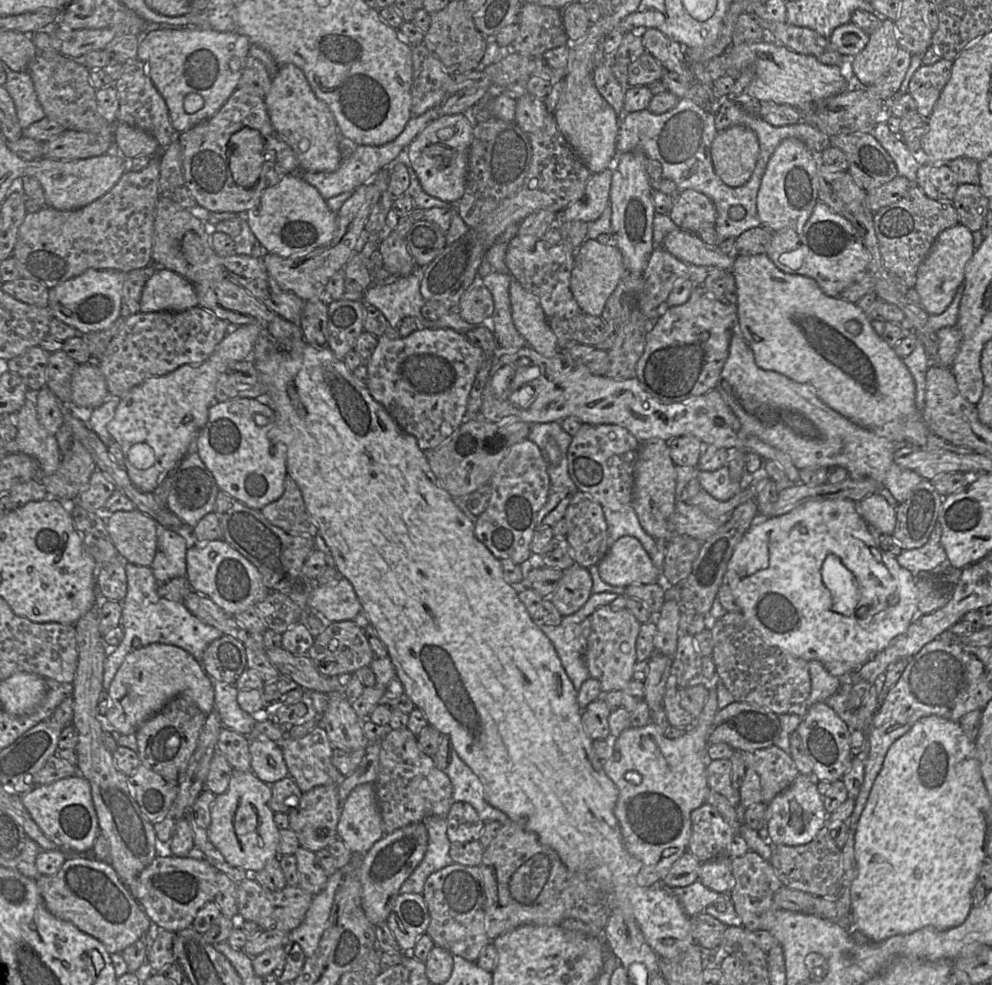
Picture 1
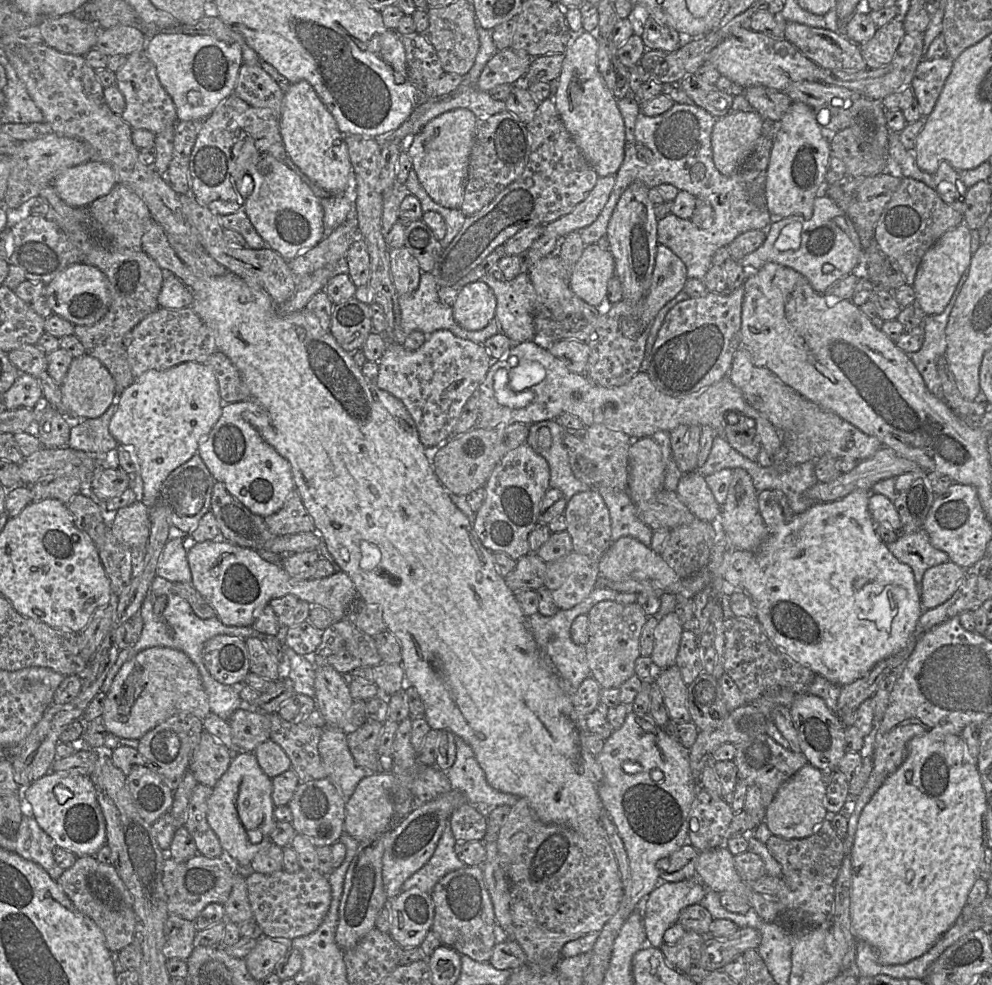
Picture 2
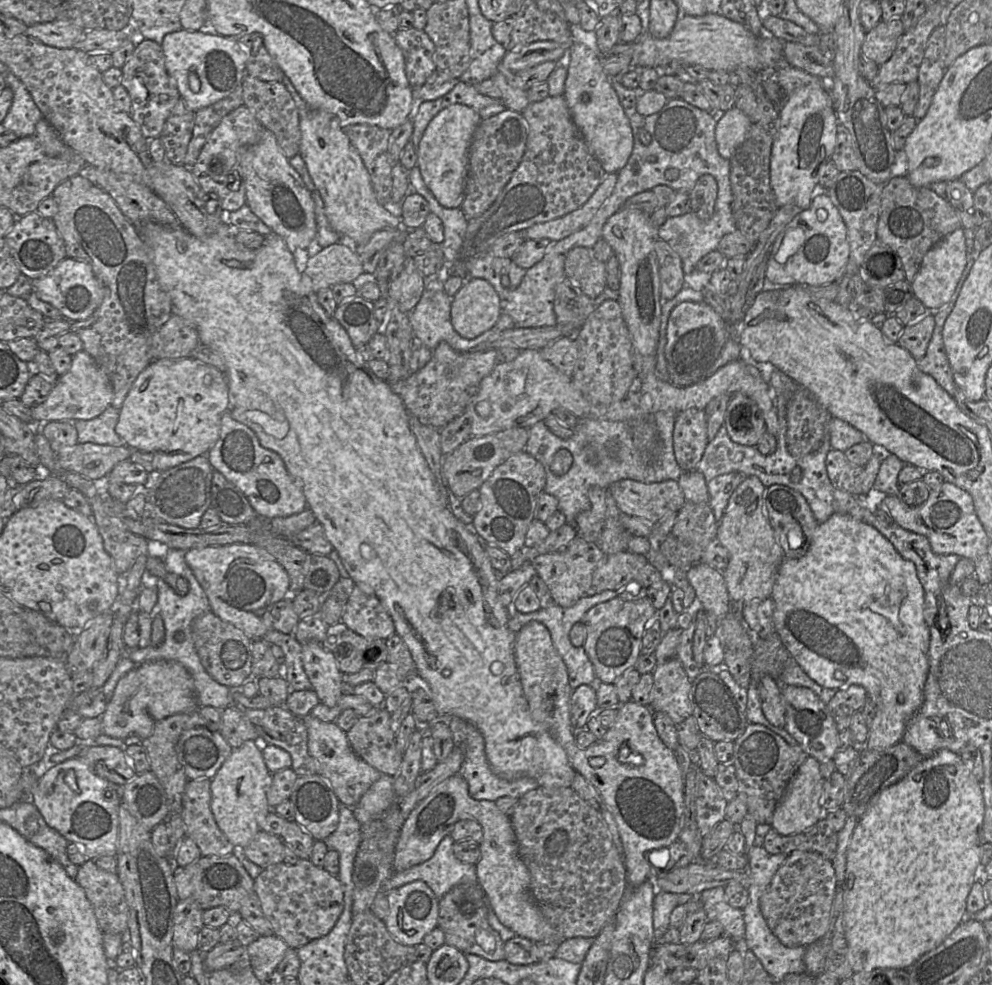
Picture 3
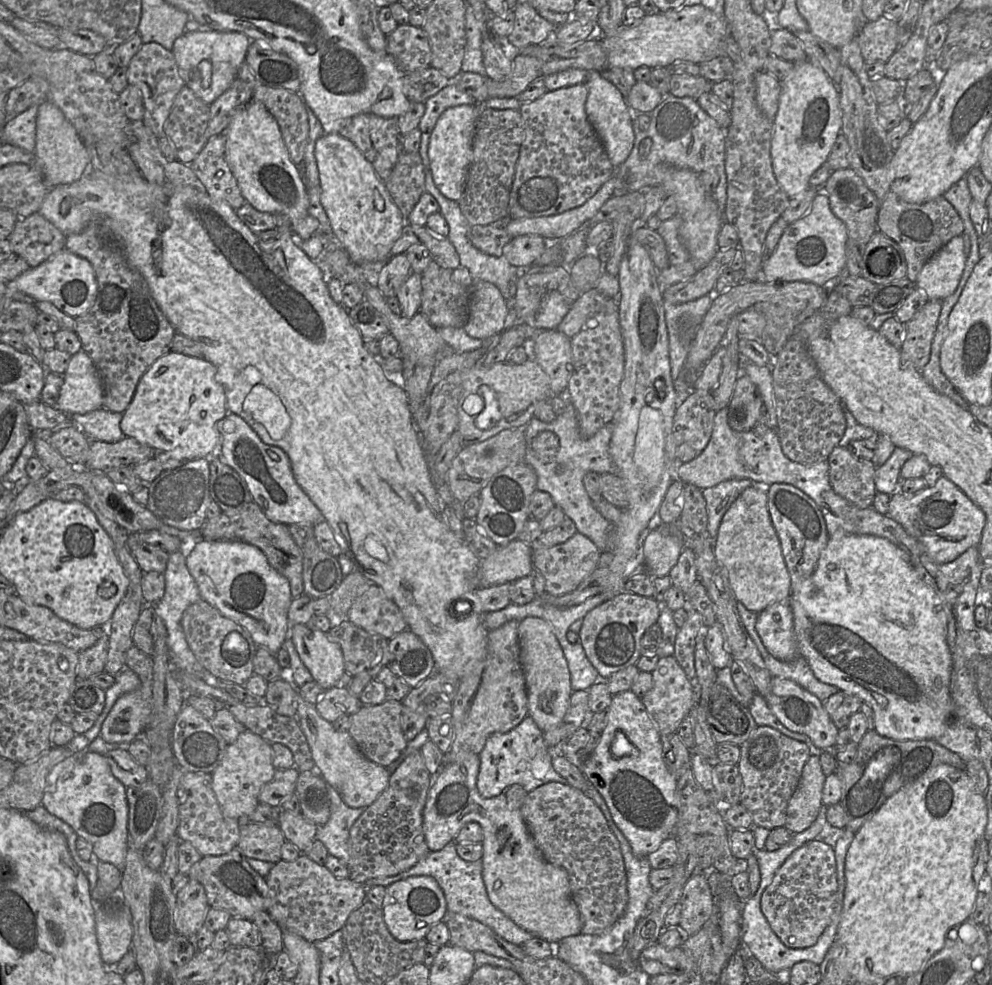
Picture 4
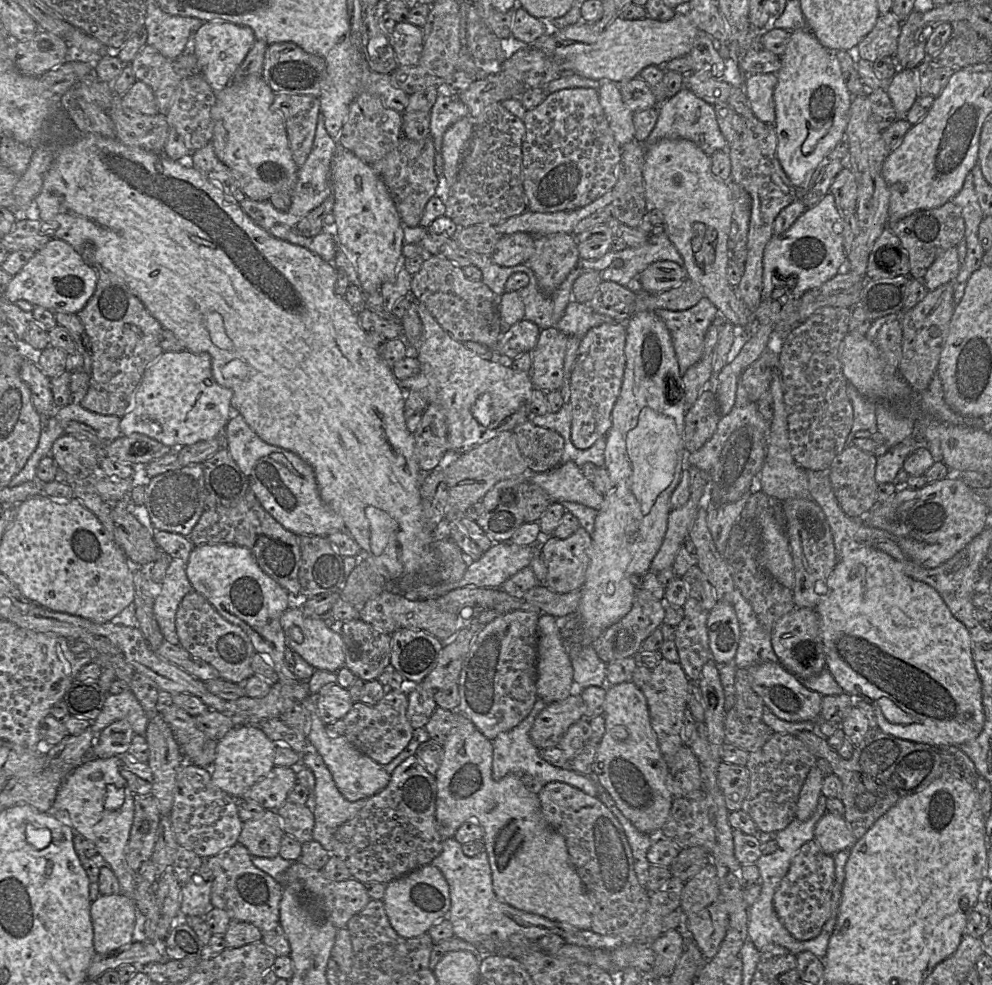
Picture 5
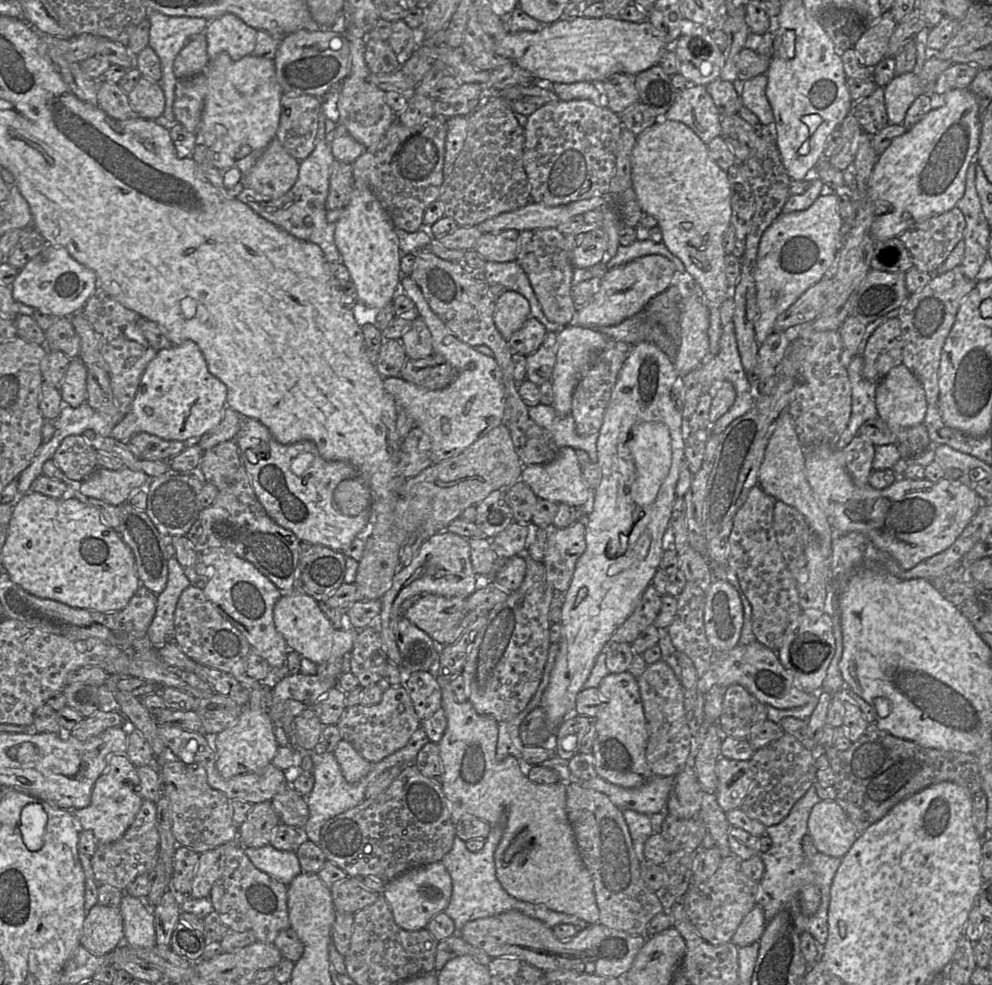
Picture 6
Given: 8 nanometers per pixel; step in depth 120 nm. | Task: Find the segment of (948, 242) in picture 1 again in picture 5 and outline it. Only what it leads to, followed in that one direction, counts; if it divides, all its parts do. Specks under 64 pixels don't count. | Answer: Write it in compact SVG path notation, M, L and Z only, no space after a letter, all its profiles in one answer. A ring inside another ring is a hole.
M952 247L935 259L922 281L929 291L935 290L943 284L954 281L960 267L957 247Z

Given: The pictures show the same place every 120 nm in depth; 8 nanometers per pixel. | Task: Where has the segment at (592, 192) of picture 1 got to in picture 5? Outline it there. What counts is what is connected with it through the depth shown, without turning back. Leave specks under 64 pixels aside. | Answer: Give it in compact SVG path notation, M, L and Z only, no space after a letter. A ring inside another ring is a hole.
M610 190L595 201L571 210L542 213L526 209L522 214L510 217L494 227L500 235L516 232L528 233L533 237L559 232L572 234L582 219L609 205L613 197L613 191Z

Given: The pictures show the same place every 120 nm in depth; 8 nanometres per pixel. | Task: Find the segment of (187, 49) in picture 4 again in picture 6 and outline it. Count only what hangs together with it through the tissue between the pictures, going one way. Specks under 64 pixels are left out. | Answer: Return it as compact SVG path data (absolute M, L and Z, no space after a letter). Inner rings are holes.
M224 13L208 20L204 33L210 59L221 52L227 52L233 60L237 61L253 53L257 36L255 28L232 13Z

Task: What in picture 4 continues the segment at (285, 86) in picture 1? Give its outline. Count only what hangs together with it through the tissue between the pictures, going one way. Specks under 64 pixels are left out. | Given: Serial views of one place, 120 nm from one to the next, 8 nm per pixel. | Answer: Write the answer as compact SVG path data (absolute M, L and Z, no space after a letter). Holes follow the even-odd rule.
M324 134L316 141L315 159L320 179L321 205L337 243L348 252L351 261L356 265L386 260L406 225L406 219L392 200L386 183L377 176L372 164L357 146L339 134Z

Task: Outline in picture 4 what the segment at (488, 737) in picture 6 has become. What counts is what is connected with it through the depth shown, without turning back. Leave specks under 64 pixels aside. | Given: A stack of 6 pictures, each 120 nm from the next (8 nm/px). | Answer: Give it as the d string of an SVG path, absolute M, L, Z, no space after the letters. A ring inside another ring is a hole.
M460 751L455 761L443 766L433 775L423 809L423 832L430 852L441 850L454 841L461 828L468 822L477 822L482 827L482 877L490 902L522 929L534 937L556 944L565 937L581 933L582 919L572 899L567 871L547 862L535 845L523 820L520 809L510 806L505 793L492 798L483 798L477 790L479 754Z

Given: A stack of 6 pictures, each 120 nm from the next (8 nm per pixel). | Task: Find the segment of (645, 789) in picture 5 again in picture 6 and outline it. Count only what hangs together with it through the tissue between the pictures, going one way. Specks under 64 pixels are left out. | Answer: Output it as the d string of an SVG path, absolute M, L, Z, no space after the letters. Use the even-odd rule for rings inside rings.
M627 671L609 673L601 680L598 690L601 706L593 719L595 771L599 777L623 788L639 787L657 775L652 774L646 761L648 731L637 679Z

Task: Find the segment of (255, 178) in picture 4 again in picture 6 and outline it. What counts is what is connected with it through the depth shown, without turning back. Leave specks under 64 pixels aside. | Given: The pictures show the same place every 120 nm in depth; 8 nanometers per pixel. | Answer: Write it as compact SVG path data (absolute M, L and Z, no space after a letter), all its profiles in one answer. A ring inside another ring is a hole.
M221 52L209 60L204 74L208 93L197 142L208 148L214 167L237 167L246 176L276 137L279 127L284 92L277 79L274 60L250 54L235 61L227 52Z

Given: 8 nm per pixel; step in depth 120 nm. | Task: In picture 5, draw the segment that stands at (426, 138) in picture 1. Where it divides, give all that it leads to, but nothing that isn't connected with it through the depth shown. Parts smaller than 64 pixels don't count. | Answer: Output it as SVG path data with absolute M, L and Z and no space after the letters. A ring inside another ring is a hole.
M464 117L451 125L443 136L443 172L450 188L457 179L458 171L472 136L473 119Z

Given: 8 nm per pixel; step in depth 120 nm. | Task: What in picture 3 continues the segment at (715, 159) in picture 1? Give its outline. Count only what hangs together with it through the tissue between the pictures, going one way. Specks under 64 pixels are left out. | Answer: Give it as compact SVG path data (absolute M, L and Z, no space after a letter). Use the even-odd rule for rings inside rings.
M732 107L726 112L717 113L715 139L719 154L727 159L733 156L744 142L750 128L750 120L740 109Z

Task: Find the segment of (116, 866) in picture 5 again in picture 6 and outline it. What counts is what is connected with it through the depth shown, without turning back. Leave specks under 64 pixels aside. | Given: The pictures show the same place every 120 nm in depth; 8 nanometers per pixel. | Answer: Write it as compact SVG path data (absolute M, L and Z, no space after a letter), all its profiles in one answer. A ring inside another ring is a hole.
M123 753L108 756L108 768L96 780L89 806L71 810L80 830L93 832L98 844L108 844L119 840L133 823L143 798L138 793L140 780L137 767ZM123 893L119 909L125 944L131 948L156 946L154 916L145 901Z

